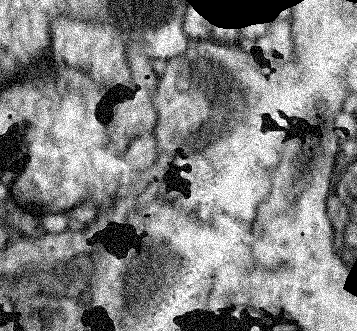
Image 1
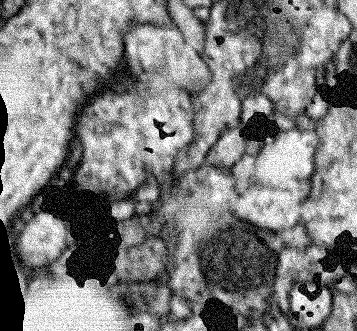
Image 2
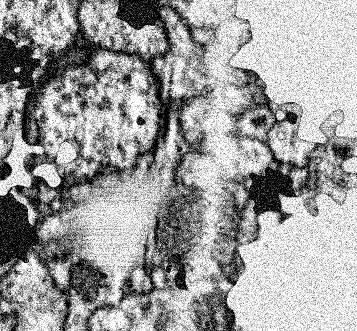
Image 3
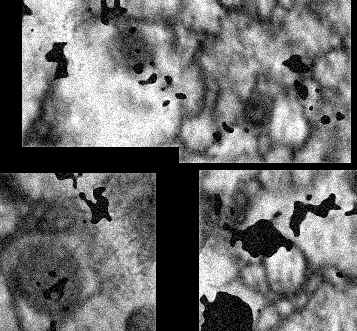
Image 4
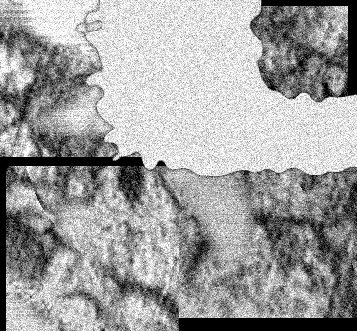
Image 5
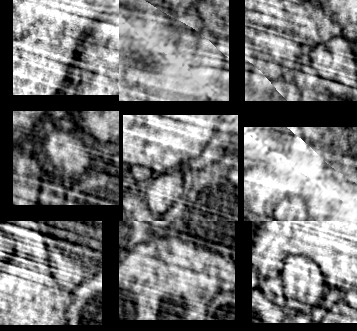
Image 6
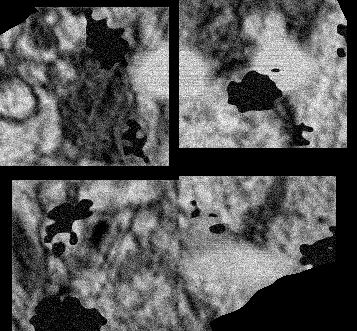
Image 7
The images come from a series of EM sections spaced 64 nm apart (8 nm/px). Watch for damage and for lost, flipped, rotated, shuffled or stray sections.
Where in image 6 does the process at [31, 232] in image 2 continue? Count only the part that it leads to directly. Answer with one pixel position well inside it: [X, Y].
[68, 155]

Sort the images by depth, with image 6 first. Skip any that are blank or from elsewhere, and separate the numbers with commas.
6, 4, 5, 7, 3, 1, 2

